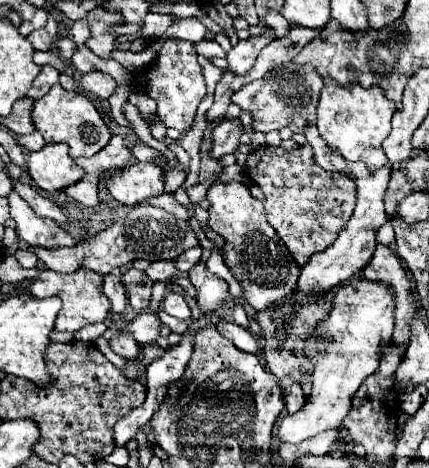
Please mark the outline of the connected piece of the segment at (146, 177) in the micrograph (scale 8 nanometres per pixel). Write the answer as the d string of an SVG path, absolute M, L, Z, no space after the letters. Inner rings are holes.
M133 162L107 178L109 194L127 206L163 194L163 168L157 164Z

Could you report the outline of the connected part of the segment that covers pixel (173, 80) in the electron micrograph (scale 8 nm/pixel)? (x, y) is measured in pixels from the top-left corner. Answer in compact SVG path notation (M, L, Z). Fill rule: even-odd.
M165 40L165 44L157 50L153 62L145 70L141 70L141 76L143 76L141 90L157 102L157 116L161 118L161 122L167 128L187 132L193 124L199 102L205 98L205 92L207 92L193 42Z

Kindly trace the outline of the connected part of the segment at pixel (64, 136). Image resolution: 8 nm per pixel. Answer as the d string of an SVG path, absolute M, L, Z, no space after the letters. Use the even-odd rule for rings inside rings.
M55 84L49 90L49 94L35 100L33 110L31 110L31 118L33 118L35 130L41 132L45 142L65 142L69 146L71 158L93 156L99 150L103 150L103 146L111 140L111 132L105 126L99 112L95 110L93 102L89 98L85 98L83 94L63 90L61 84Z

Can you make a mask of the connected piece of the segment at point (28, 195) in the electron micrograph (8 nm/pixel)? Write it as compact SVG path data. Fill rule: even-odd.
M15 182L13 190L33 208L33 212L37 216L45 216L45 218L55 220L57 224L63 224L63 212L59 210L59 206L55 206L55 202L43 198L35 188L31 188L29 184L23 184L23 182Z

